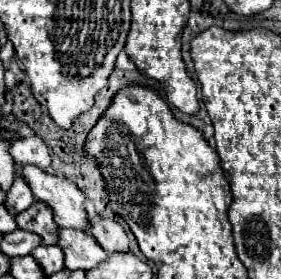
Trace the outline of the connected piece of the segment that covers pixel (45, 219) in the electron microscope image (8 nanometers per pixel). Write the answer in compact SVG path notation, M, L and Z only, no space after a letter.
M40 201L32 203L28 211L22 211L16 215L16 225L18 229L30 231L40 235L42 245L54 245L58 239L58 225L52 217L52 209Z

